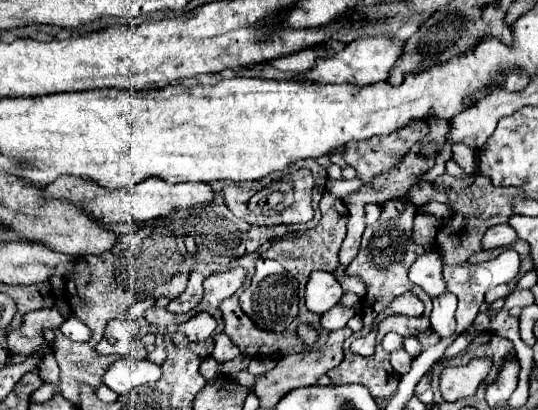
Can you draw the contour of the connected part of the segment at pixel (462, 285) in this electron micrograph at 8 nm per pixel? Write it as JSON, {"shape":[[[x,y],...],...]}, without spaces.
{"shape":[[[504,250],[494,260],[482,262],[482,264],[464,262],[460,266],[444,266],[444,280],[448,284],[448,292],[456,294],[456,298],[458,298],[456,320],[458,320],[458,326],[460,326],[460,334],[474,322],[474,318],[476,318],[476,314],[480,310],[480,304],[484,300],[484,294],[490,288],[494,288],[494,286],[498,286],[502,282],[512,282],[518,276],[518,270],[520,270],[520,256],[514,250]]]}

